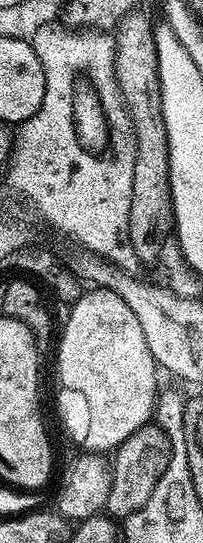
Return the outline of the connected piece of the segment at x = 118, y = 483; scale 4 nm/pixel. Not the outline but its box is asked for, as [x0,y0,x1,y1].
[105,422,171,522]

